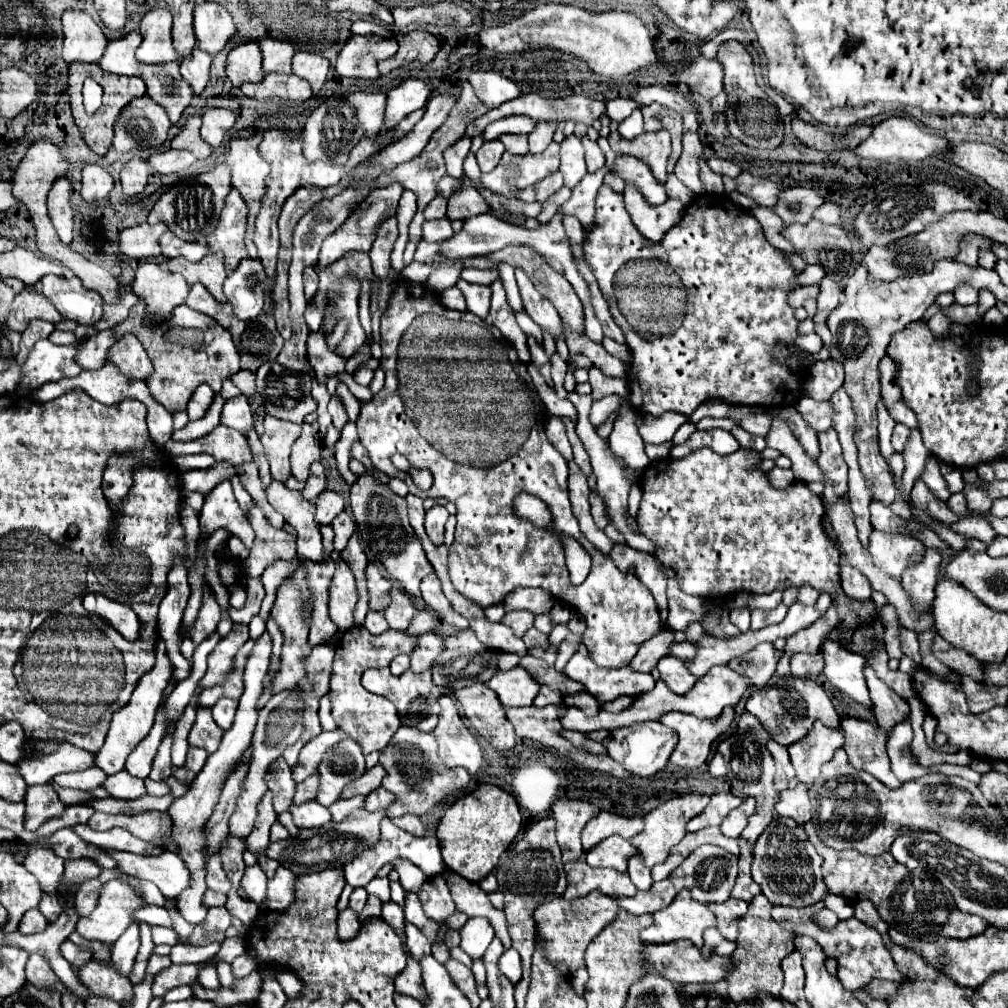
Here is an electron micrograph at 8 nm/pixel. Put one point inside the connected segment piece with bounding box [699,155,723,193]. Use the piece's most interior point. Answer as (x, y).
(712, 181)

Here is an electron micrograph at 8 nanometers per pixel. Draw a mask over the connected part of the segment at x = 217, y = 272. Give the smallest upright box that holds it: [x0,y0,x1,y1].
[179,253,227,303]

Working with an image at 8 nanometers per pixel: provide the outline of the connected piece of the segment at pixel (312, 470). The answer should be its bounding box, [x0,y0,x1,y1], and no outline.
[301,463,325,501]

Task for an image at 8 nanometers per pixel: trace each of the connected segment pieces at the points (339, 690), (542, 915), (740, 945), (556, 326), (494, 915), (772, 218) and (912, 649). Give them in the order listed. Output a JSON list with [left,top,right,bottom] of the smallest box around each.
[[329,627,417,755],[533,891,619,977],[725,895,795,1003],[515,269,565,339],[443,871,512,950],[749,205,791,253],[901,627,921,663]]

